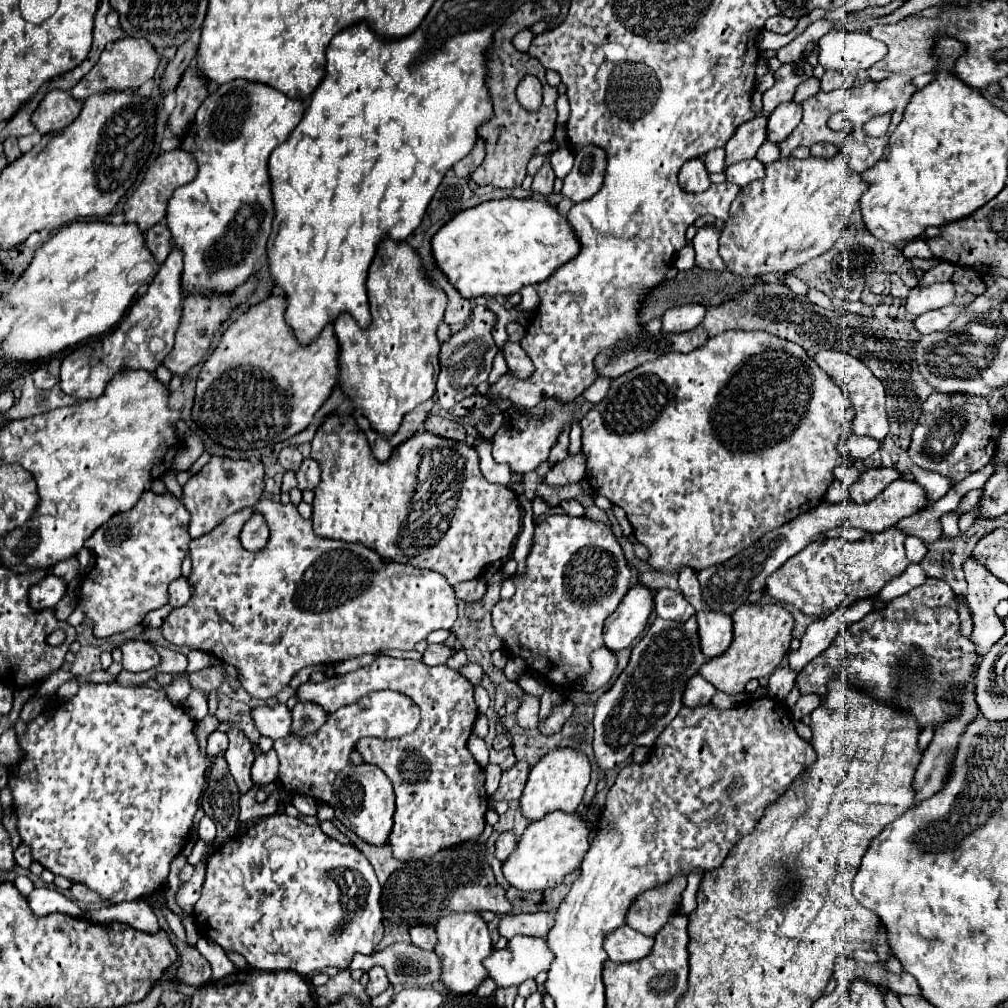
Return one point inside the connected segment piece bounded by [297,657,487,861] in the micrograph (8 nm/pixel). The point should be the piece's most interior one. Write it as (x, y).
(441, 801)

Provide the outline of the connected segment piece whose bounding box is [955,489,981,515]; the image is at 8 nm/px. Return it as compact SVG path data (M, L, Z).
M977 489L977 491L969 491L969 493L961 499L961 503L959 503L959 507L955 509L955 513L959 513L959 515L969 513L969 511L979 503L979 495L981 495L979 489Z

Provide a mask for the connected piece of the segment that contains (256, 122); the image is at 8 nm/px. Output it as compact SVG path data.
M229 81L217 87L197 109L195 121L187 129L181 141L181 149L189 151L197 165L197 177L179 187L167 205L165 225L171 231L171 241L183 251L183 293L201 289L203 293L233 293L237 285L245 283L253 275L257 261L265 255L265 245L271 235L273 201L267 173L267 161L271 151L281 145L303 117L303 103L293 101L281 91L249 81Z

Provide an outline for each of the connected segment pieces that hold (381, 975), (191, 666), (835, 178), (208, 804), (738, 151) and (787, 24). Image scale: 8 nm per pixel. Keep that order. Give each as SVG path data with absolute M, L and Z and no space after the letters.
M373 967L373 969L369 971L369 985L365 987L367 995L369 995L369 997L377 997L377 995L381 995L387 987L389 987L389 981L387 981L385 969Z
M192 650L188 653L188 666L185 672L192 673L195 670L201 670L210 666L211 661L208 655L204 651Z
M843 153L835 157L779 159L765 167L763 179L739 191L719 237L719 255L735 275L789 273L833 247L865 189L863 177L851 171Z
M223 755L213 759L213 765L207 775L207 789L201 799L201 807L207 817L211 817L217 825L215 843L223 845L229 837L235 835L239 821L239 789L227 769L227 761Z
M757 115L755 119L747 121L745 125L741 125L737 129L733 139L725 145L725 163L727 163L725 167L733 165L733 163L737 163L741 159L755 157L757 149L765 141L765 125L767 125L767 117Z
M775 15L775 17L769 17L767 19L765 29L767 31L773 31L773 33L789 33L795 25L797 25L797 19L789 19L789 17L783 17L783 15Z

